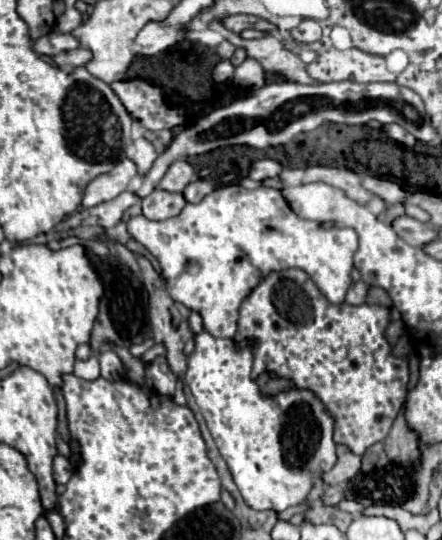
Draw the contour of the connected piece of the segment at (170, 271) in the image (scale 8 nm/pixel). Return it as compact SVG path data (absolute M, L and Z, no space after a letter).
M228 185L214 189L204 201L200 203L188 203L180 215L170 217L166 221L150 221L144 215L136 215L128 219L128 233L140 241L160 263L162 277L166 281L166 293L186 305L188 309L194 309L204 319L204 329L212 333L214 337L234 337L236 335L236 323L238 323L238 309L240 301L248 297L252 291L252 285L264 277L264 273L272 273L272 269L286 269L286 267L298 267L304 269L312 281L318 285L318 289L328 297L332 303L342 303L346 297L346 291L352 283L352 267L354 267L354 253L358 249L358 235L350 227L322 227L318 221L306 221L300 219L286 203L282 193L278 189L260 187L254 191L248 191L240 185Z

